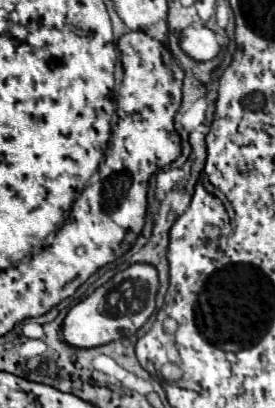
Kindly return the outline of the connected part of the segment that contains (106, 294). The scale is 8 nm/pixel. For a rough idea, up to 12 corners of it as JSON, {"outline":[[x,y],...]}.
{"outline":[[132,264],[62,324],[72,348],[136,334],[156,308],[152,266]]}

